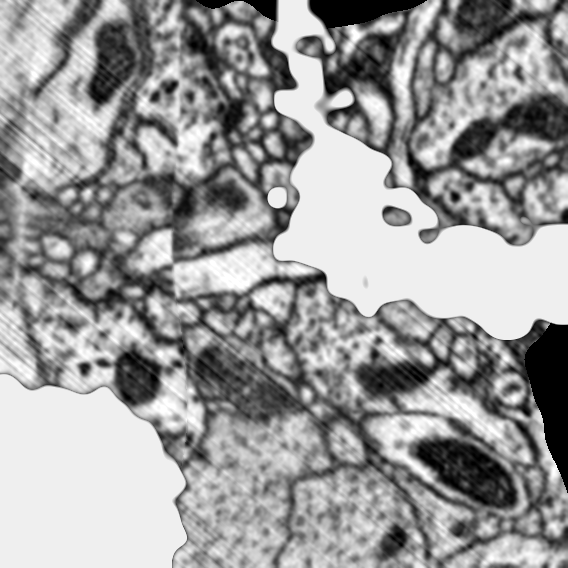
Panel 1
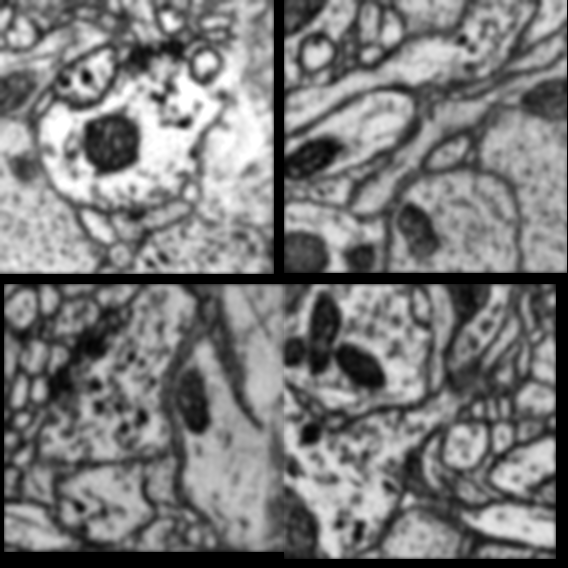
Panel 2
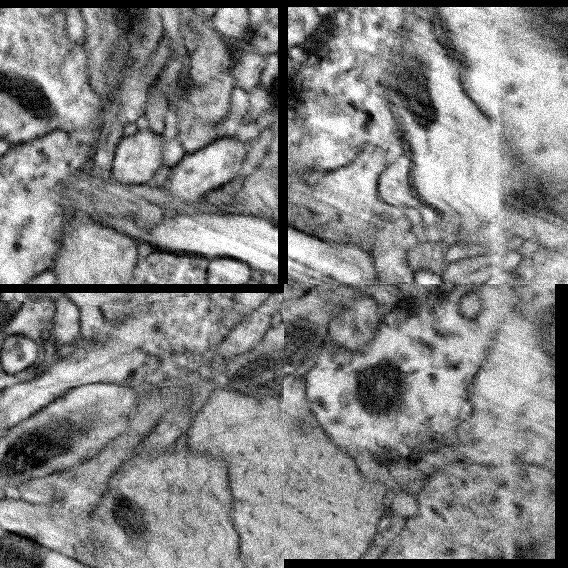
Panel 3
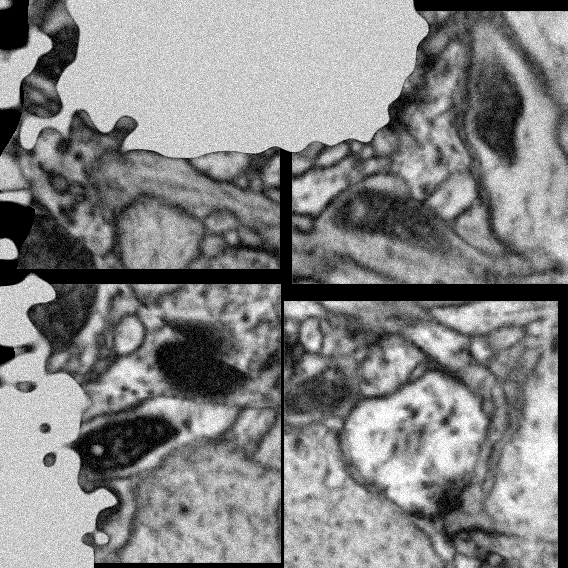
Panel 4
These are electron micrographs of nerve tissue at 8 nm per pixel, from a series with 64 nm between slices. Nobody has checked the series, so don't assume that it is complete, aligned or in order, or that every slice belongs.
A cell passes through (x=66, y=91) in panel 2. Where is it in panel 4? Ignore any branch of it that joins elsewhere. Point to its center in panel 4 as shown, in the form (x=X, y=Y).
(x=384, y=369)

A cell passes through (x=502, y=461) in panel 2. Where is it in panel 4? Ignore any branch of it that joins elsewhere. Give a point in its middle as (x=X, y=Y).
(x=305, y=196)

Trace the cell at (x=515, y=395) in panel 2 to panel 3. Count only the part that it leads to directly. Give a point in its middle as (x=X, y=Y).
(x=211, y=104)

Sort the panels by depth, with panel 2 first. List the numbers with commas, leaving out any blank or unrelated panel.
2, 3, 1, 4

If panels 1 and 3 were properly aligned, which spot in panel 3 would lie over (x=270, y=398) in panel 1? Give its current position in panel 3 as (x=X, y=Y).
(x=255, y=378)

